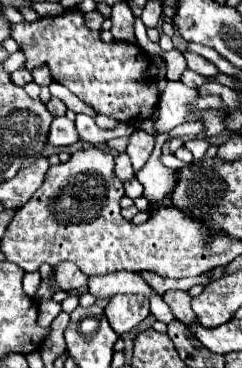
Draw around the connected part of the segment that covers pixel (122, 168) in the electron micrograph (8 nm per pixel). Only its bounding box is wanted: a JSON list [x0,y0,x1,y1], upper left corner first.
[115,153,135,181]

